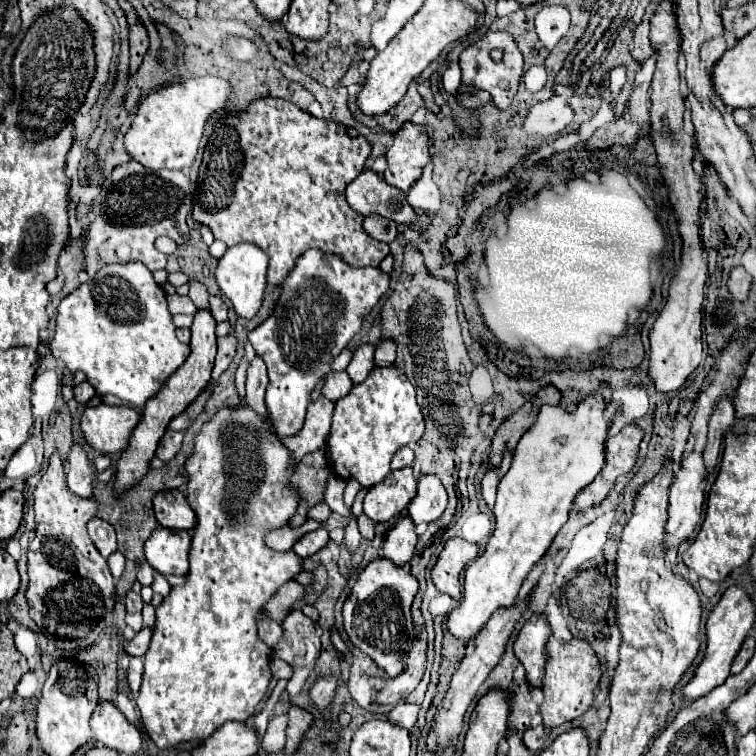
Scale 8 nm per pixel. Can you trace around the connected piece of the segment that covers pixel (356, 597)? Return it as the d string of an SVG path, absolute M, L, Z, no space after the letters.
M377 558L369 562L359 574L349 598L343 604L345 632L349 634L351 644L365 652L389 676L401 674L403 658L415 640L411 604L417 594L417 588L419 582L409 570L397 568L391 560Z

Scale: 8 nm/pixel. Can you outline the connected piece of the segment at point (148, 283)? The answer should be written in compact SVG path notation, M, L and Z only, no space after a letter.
M129 262L101 268L93 280L81 284L75 292L61 300L51 352L55 358L63 360L71 372L85 372L87 380L99 394L117 396L133 404L137 414L141 414L147 400L157 396L167 378L187 360L191 348L177 340L175 324L167 310L165 292L153 280L151 272L141 262Z

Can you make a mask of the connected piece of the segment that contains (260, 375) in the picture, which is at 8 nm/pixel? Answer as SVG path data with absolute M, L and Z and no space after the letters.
M255 356L249 370L247 370L247 404L259 412L265 414L265 388L267 388L267 368L265 362L261 362L261 356Z

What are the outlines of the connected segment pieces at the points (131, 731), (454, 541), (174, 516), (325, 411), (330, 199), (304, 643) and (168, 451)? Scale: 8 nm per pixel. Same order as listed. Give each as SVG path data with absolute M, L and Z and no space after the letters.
M99 700L91 716L93 738L117 752L135 754L141 748L141 734L123 712L109 700Z
M451 538L445 542L437 564L431 570L431 580L439 592L459 600L461 596L461 572L479 556L479 546L463 538Z
M157 492L157 496L153 498L153 508L155 508L155 516L157 522L165 528L179 528L179 530L191 530L197 524L197 518L191 510L191 506L187 504L185 496L181 492L173 492L175 494L175 502L169 504L165 500L165 492Z
M325 396L319 398L317 402L313 402L309 406L307 420L305 420L305 426L301 428L301 432L281 439L283 444L291 450L295 462L299 463L305 454L309 454L309 452L321 448L321 444L325 444L325 440L329 436L329 424L333 418L333 408L335 408L335 404L331 400L327 400Z
M281 98L253 100L245 114L217 122L203 152L193 218L207 224L215 238L223 240L227 246L241 242L255 242L261 246L269 254L267 282L275 286L291 272L295 258L309 248L339 254L351 266L379 266L389 254L389 244L369 238L361 228L363 216L353 212L345 200L347 184L363 170L369 154L371 142L363 136L351 138L343 124L319 120Z
M291 610L291 614L283 622L283 628L285 636L277 646L273 646L273 654L291 664L293 676L287 684L287 692L289 696L299 696L319 658L319 640L323 630L301 610Z
M167 430L165 436L159 440L155 456L159 460L171 460L179 452L181 442L183 442L183 432L171 432L171 430Z

